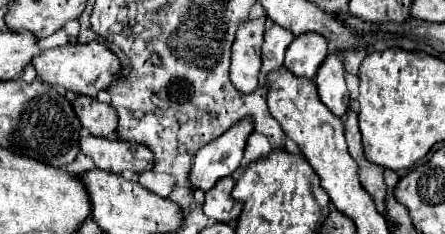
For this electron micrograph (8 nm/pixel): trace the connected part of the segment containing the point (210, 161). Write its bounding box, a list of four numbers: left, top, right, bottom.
[190,118,254,190]

